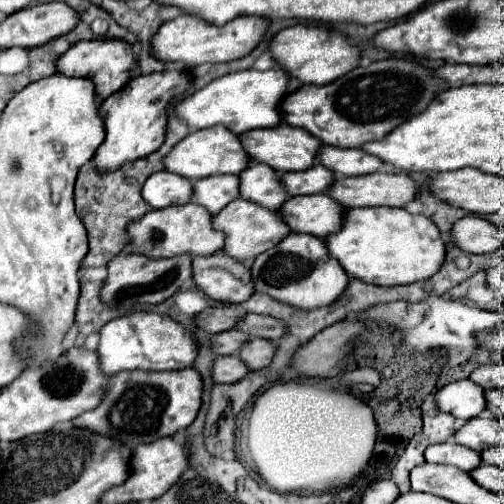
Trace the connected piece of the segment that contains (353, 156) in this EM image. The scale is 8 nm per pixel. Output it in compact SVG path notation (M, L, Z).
M332 146L320 147L316 155L316 163L330 169L334 175L344 175L344 177L374 173L382 165L378 157L368 155L362 149L346 151L346 149Z

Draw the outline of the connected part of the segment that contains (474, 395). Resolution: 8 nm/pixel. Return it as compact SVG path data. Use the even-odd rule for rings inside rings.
M468 379L448 383L436 391L436 407L442 413L450 413L458 419L472 419L478 417L486 409L486 399L482 387L470 383Z

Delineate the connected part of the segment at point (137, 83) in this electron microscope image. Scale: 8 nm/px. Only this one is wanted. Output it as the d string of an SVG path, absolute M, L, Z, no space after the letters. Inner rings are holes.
M166 71L166 73L150 73L130 79L126 87L110 95L102 101L98 113L104 121L106 139L96 149L94 165L98 173L110 173L120 169L128 161L136 161L154 153L164 139L166 133L166 105L176 95L184 93L190 87L190 77L184 71Z

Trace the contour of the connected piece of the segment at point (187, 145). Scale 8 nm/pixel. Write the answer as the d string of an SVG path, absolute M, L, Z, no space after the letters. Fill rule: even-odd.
M208 127L190 133L180 143L172 147L172 151L164 157L164 169L176 175L182 175L186 179L202 179L218 173L234 173L238 175L242 169L246 169L250 163L246 163L246 151L242 151L242 145L238 143L238 137L234 137L224 127Z

